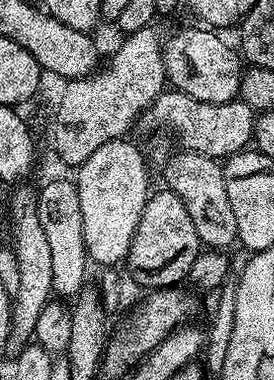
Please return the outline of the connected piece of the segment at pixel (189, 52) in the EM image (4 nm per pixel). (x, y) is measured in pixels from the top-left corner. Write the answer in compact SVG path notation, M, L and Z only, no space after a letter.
M208 27L180 29L164 41L164 66L171 88L202 103L226 103L237 100L242 76L242 57L223 41L219 32Z

